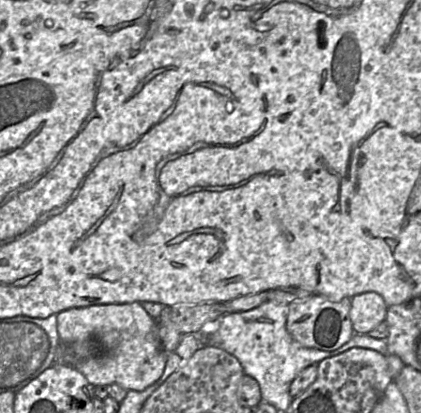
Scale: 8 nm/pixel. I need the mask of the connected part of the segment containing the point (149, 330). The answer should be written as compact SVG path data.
M141 303L76 307L63 310L56 316L57 330L62 343L96 338L101 344L101 354L74 365L94 386L116 383L128 391L143 391L163 374L168 354L160 348L156 334L157 320L146 312Z

